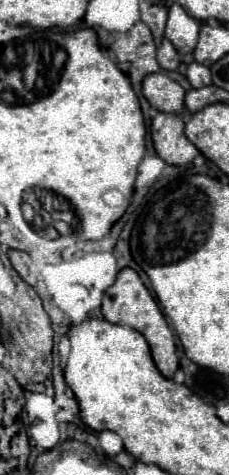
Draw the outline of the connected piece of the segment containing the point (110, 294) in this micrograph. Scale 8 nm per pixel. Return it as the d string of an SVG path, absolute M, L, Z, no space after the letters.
M123 269L117 277L117 281L105 291L103 295L103 317L111 323L119 323L119 325L131 325L133 329L137 329L149 343L151 347L151 355L153 361L157 365L157 369L161 371L161 375L165 375L167 379L173 377L179 361L177 361L177 351L175 351L175 337L173 331L165 319L165 315L159 311L155 299L151 297L151 293L145 289L145 285L141 283L139 275L133 269Z

